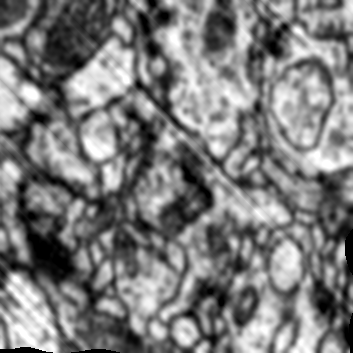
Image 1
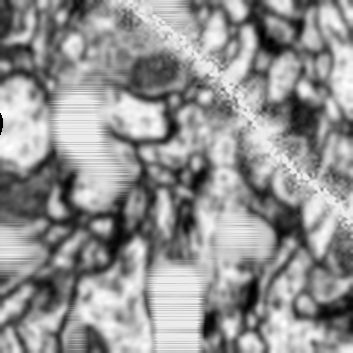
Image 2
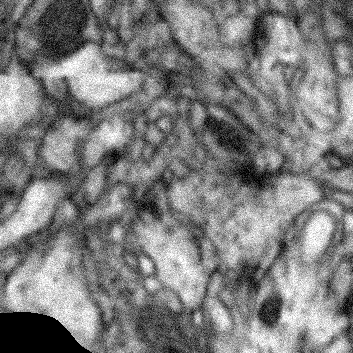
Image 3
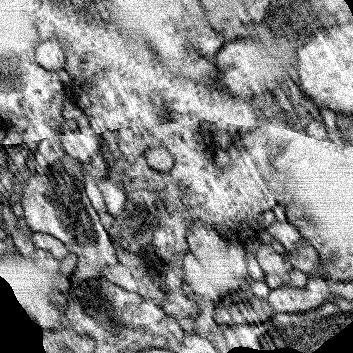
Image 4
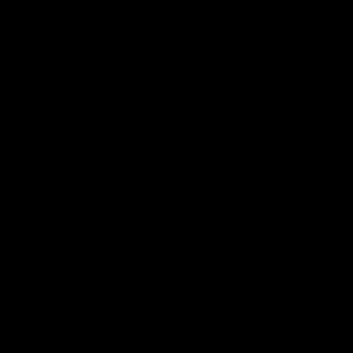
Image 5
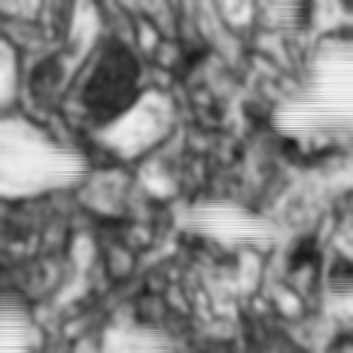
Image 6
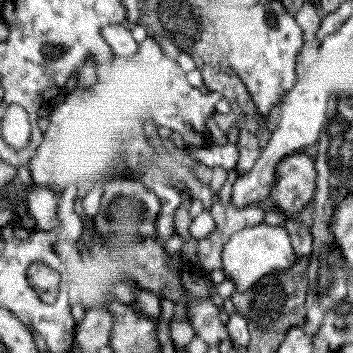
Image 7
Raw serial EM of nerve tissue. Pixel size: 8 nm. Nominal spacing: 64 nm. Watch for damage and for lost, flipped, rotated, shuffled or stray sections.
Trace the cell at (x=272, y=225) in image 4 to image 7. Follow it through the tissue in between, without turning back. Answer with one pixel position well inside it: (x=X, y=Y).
(x=239, y=334)

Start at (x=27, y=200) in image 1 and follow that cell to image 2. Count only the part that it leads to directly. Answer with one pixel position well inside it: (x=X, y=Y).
(x=167, y=220)

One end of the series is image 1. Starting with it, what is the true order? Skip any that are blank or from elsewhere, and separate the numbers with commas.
1, 6, 3, 7, 2, 4

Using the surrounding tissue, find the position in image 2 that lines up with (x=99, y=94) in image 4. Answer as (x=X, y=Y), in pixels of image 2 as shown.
(x=229, y=271)

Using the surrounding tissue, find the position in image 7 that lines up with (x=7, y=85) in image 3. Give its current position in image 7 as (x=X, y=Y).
(x=348, y=230)

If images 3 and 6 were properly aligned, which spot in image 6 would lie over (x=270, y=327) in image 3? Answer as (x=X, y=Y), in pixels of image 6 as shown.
(x=345, y=295)

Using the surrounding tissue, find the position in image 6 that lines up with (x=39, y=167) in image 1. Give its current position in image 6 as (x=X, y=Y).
(x=110, y=212)

